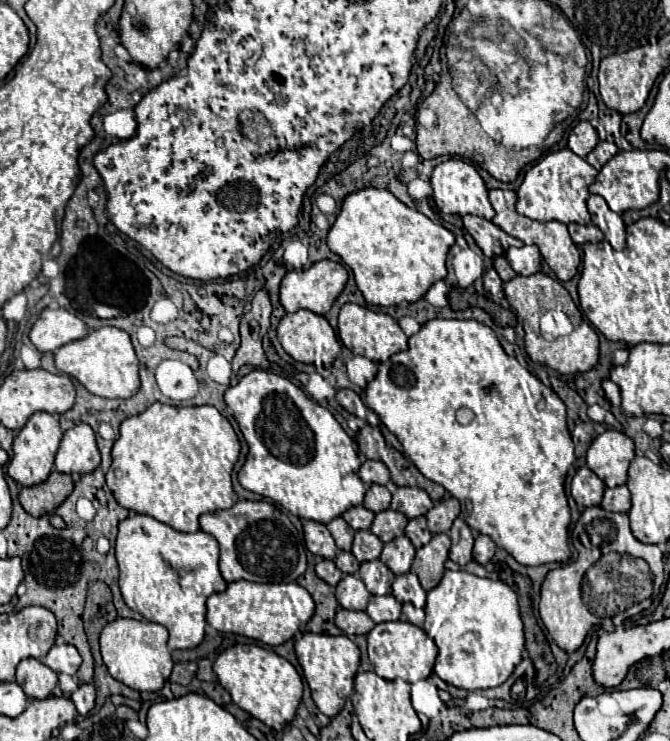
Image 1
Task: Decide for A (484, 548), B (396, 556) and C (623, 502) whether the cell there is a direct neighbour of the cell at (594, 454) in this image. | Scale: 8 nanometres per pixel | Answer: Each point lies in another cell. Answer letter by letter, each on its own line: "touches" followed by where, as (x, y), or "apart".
A: apart
B: apart
C: touches (615, 485)

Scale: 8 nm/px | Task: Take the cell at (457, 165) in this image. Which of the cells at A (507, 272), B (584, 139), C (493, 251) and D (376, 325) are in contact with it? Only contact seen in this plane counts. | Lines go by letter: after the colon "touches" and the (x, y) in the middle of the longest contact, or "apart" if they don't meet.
A: apart
B: apart
C: touches (478, 216)
D: apart

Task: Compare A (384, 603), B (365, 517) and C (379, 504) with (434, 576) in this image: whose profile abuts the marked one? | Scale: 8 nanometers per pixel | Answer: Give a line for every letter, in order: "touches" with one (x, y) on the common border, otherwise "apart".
A: apart
B: apart
C: apart

